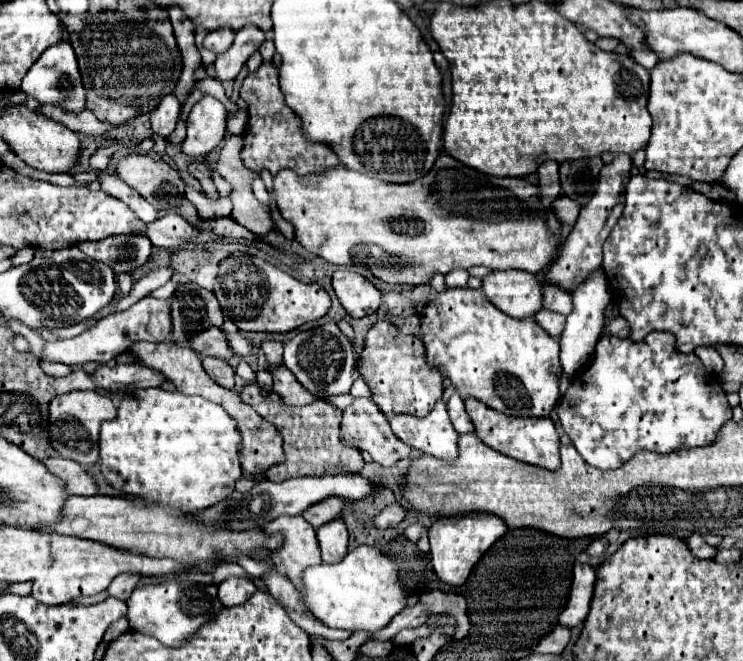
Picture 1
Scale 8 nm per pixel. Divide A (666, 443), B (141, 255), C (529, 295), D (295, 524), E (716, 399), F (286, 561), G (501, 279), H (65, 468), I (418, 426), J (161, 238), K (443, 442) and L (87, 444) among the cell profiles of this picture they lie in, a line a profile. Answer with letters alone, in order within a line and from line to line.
A E
B
C G
D F
H
I K
J
L

